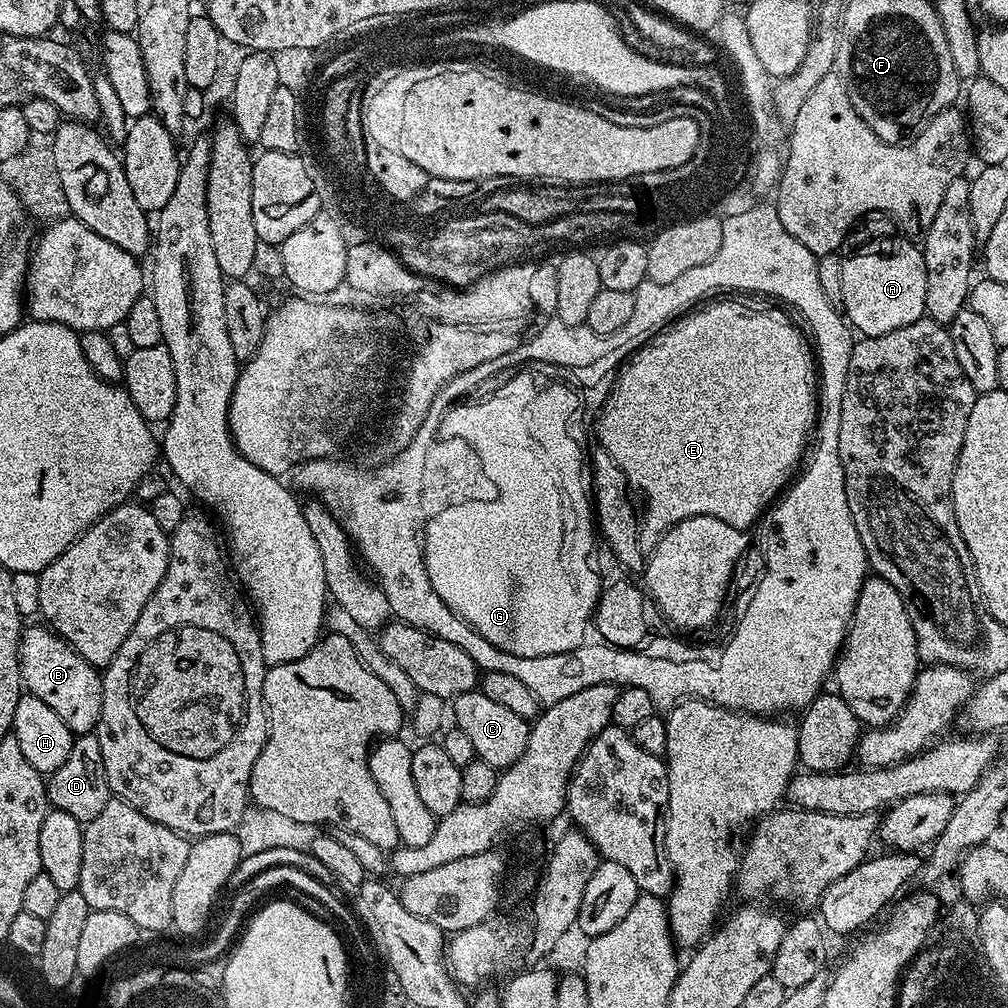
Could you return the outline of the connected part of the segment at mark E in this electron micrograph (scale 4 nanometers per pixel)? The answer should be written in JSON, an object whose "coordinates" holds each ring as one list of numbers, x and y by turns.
{"coordinates":[[716,300,705,308,699,308,689,311,655,333,647,343,638,347,620,364,612,382,612,389,602,400,604,409,601,410,600,421,596,424,599,447,611,458,613,464,620,467,627,487,632,490,637,488,644,499,644,513,639,513,638,516,638,536,641,541,660,540,675,524,691,516,722,518,722,522,728,522,735,528,751,529,751,524,755,520,757,523,769,505,789,487,797,471,796,463,804,452,804,439,810,436,810,429,814,424,814,356,805,333,800,333,788,321,787,314,771,312,768,308,751,308,750,305,739,304,736,300]]}

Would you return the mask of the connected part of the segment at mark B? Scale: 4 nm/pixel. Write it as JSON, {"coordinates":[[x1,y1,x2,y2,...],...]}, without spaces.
{"coordinates":[[51,628,23,629,20,638,20,678,23,687,31,695,42,698,73,734,88,734,95,729,102,714,102,690,104,681,101,673,82,654,74,651]]}

